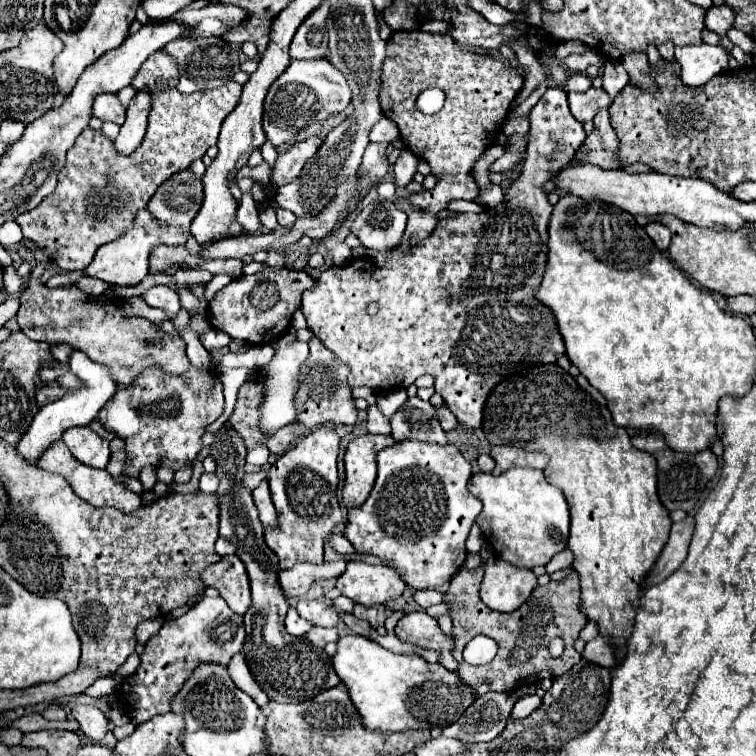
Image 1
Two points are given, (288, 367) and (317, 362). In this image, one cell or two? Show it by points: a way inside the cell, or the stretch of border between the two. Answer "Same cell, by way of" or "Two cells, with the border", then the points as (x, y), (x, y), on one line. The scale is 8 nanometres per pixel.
Two cells, with the border (293, 422), (297, 419), (295, 400), (300, 384), (299, 378), (302, 365), (304, 365), (309, 355), (308, 342)

